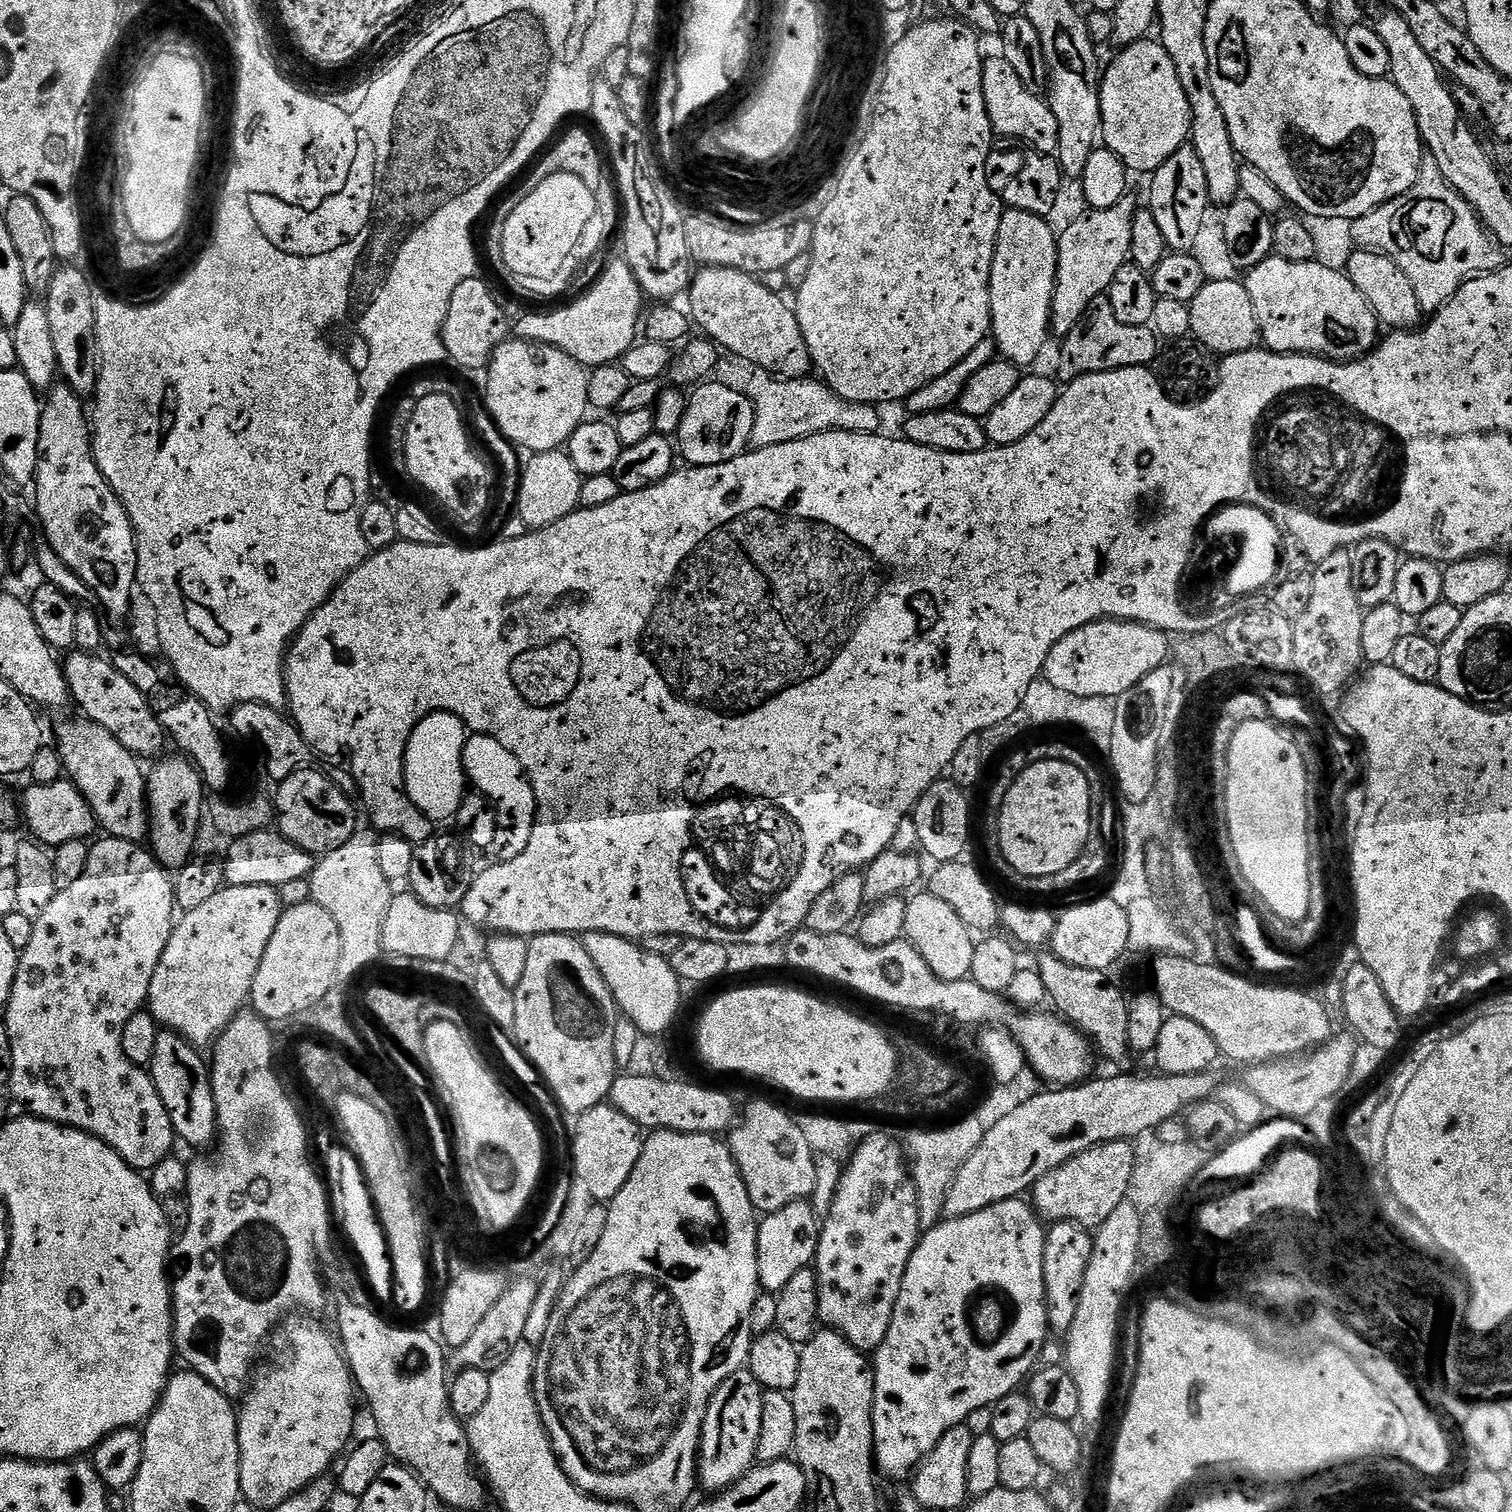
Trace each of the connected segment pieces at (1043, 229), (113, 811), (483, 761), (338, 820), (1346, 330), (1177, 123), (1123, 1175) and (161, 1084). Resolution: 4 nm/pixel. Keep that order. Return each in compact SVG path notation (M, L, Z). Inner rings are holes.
M1008 210L1001 215L992 269L988 279L988 301L992 311L991 339L996 341L996 351L1005 360L1017 366L1032 364L1040 356L1044 343L1050 340L1050 321L1052 319L1052 285L1056 283L1057 233L1052 233L1049 221L1043 216L1029 212Z
M83 718L68 720L65 724L58 725L54 747L60 754L60 761L64 763L67 777L79 790L88 808L94 814L97 827L102 832L106 831L103 833L113 839L141 843L147 835L146 778L137 757L122 747L108 731Z
M474 734L467 739L462 752L462 766L469 785L486 798L495 817L495 830L484 848L488 862L491 865L509 864L526 850L530 842L536 817L533 790L513 756L489 736Z
M291 772L279 781L276 792L276 824L280 835L317 858L337 850L358 831L352 804L320 772Z
M1275 254L1258 266L1247 269L1242 283L1254 308L1254 318L1260 328L1263 347L1269 352L1317 356L1333 362L1358 360L1368 355L1378 343L1376 315L1370 310L1366 298L1358 294L1354 282L1343 271L1327 269L1314 259L1290 262Z
M1145 38L1138 40L1135 44L1129 44L1127 48L1119 49L1115 54L1117 56L1113 58L1112 65L1104 72L1104 81L1099 81L1098 84L1100 94L1099 135L1102 137L1103 147L1109 148L1115 156L1120 157L1120 161L1124 163L1124 167L1128 169L1129 173L1145 172L1145 174L1151 174L1157 172L1178 149L1185 147L1189 143L1192 135L1192 111L1190 110L1190 102L1186 98L1186 90L1182 90L1182 86L1178 82L1178 74L1174 70L1174 62L1170 62L1170 54L1166 54L1166 50L1155 39Z
M1131 1143L1099 1144L1097 1148L1072 1156L1032 1185L1030 1204L1041 1221L1068 1221L1082 1229L1095 1230L1125 1201L1127 1182L1130 1181L1135 1160Z
M161 1031L154 1042L154 1058L150 1065L150 1075L158 1090L158 1098L170 1116L172 1130L182 1145L204 1148L217 1139L216 1107L212 1094L212 1082L206 1060L196 1056L197 1049L177 1036L175 1032Z

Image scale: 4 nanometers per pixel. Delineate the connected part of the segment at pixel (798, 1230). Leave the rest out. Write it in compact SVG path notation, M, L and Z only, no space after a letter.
M799 1200L777 1212L769 1212L759 1221L756 1230L756 1279L759 1287L775 1294L816 1259L818 1215L808 1200Z

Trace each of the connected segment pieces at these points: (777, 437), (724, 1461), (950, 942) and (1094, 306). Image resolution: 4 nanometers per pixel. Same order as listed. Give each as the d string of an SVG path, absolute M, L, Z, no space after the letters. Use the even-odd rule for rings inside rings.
M769 374L756 375L752 380L752 389L746 392L754 412L750 441L753 449L794 442L819 432L876 434L881 431L880 416L876 413L879 411L873 405L851 404L849 400L841 400L828 391L819 379L784 380Z
M747 1370L734 1373L730 1378L714 1390L714 1394L708 1400L708 1405L704 1411L704 1421L700 1423L700 1446L698 1449L698 1459L696 1461L695 1475L698 1477L698 1484L705 1488L705 1493L719 1494L734 1482L738 1482L753 1467L756 1460L756 1446L758 1440L758 1430L761 1429L762 1406L764 1398L760 1383L754 1378L754 1374Z
M930 894L916 896L906 903L906 920L904 936L918 950L926 962L926 966L940 980L962 980L968 976L972 950L974 947L973 933L962 922L950 906Z
M1107 295L1094 298L1094 302L1090 302L1090 306L1082 314L1074 330L1070 330L1070 334L1063 337L1061 344L1064 345L1060 348L1060 361L1056 364L1056 372L1064 382L1076 380L1086 374L1123 368L1147 368L1158 356L1158 351L1156 352L1158 337L1151 327L1122 326L1114 318L1114 310Z

